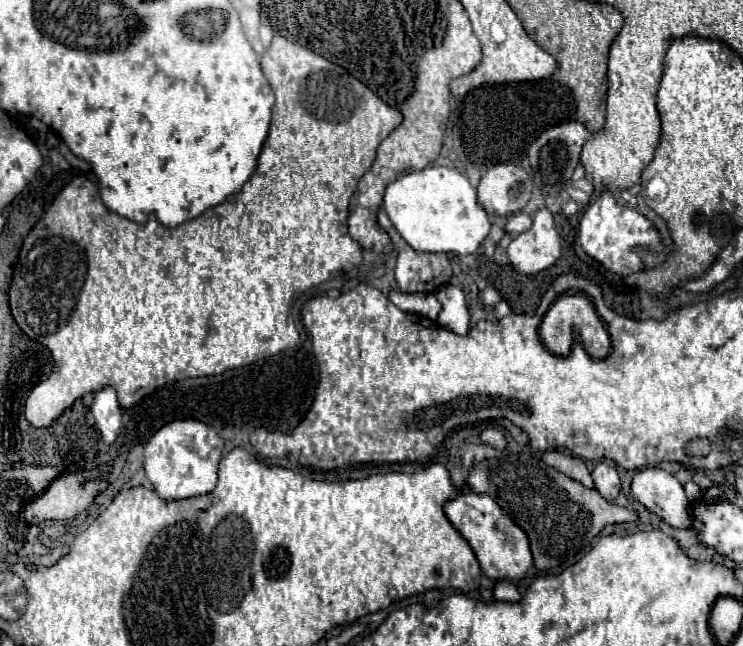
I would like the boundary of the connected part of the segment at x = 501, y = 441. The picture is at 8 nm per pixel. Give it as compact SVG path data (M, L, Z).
M489 427L489 429L485 429L485 431L481 433L481 443L493 445L493 447L497 447L497 449L503 449L507 441L505 441L505 437L503 437L503 433L501 433L499 429Z

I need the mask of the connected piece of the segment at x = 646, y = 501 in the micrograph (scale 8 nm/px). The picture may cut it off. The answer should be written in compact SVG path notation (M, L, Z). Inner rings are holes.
M655 467L644 468L631 483L631 497L665 523L679 529L691 527L691 501L671 473Z

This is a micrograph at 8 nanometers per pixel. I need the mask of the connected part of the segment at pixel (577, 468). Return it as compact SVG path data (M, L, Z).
M547 451L543 453L541 461L557 471L561 471L563 475L579 481L581 485L585 487L593 487L593 479L591 479L591 473L587 471L585 463L581 457L573 457L573 455L567 455L567 453L561 453L561 451Z

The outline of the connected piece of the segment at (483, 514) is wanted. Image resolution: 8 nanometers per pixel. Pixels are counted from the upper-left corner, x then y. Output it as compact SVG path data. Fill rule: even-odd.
M467 485L463 487L461 495L455 501L445 503L445 513L449 521L455 525L455 529L467 539L471 549L475 551L475 557L479 559L481 571L489 579L507 579L517 581L525 577L527 569L533 565L533 557L529 551L529 541L523 529L519 529L503 511L501 507L489 497L489 495L477 495Z

